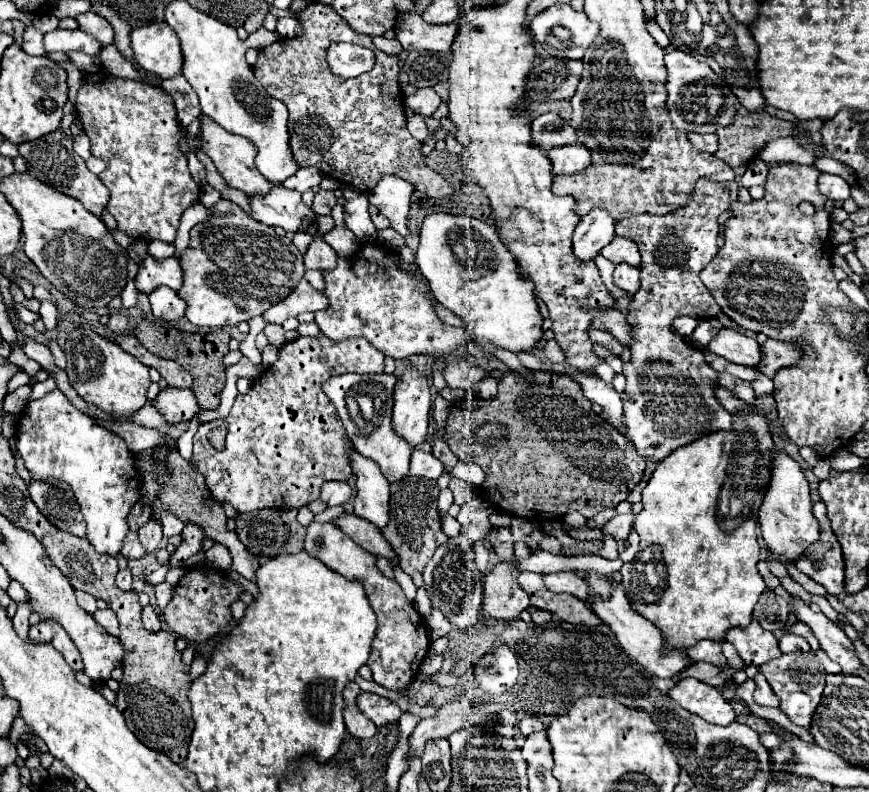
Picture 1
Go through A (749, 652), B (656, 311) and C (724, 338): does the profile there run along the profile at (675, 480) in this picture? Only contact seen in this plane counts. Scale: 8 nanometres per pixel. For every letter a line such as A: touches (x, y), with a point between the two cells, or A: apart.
A: touches (736, 626)
B: touches (699, 437)
C: apart

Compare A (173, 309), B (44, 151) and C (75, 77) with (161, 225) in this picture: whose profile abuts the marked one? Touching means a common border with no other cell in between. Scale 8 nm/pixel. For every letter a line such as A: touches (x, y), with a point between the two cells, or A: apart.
A: apart
B: touches (107, 189)
C: touches (78, 89)

